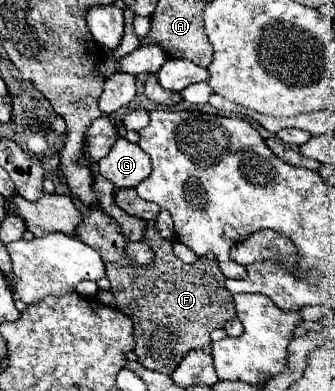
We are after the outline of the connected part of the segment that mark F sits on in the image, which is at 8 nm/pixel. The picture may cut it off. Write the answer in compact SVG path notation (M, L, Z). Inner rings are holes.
M83 211L83 221L75 235L101 255L117 307L133 321L133 351L143 367L171 375L189 351L205 349L211 353L211 331L225 327L229 319L237 317L233 295L225 287L225 277L213 253L199 257L191 265L181 263L173 255L175 239L161 239L155 227L149 225L145 229L145 243L153 249L155 261L149 267L135 267L125 263L125 239L119 225L103 211Z

